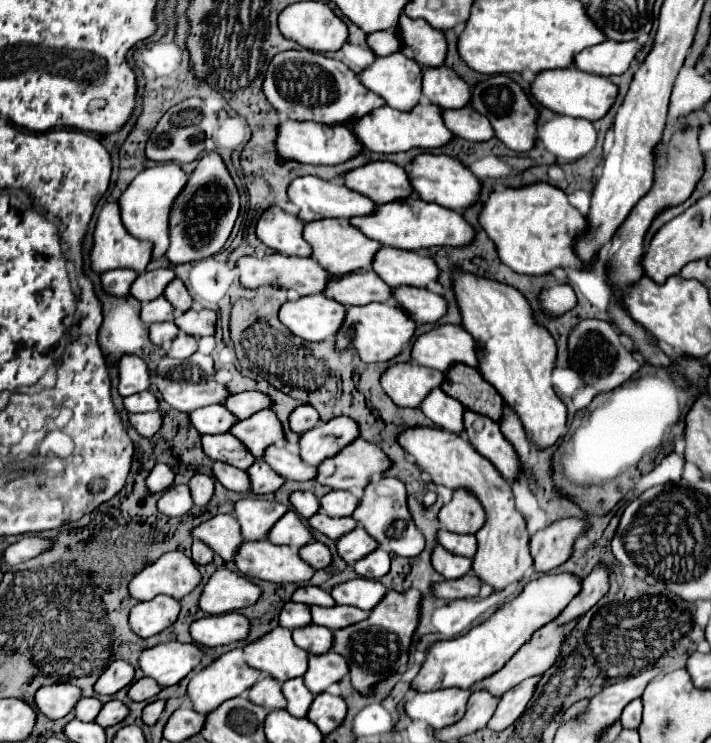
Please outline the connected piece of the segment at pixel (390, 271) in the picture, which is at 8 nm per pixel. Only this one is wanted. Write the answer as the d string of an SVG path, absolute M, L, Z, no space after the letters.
M382 247L380 251L376 251L370 267L390 287L426 287L430 281L436 281L438 277L438 269L432 257L396 247Z

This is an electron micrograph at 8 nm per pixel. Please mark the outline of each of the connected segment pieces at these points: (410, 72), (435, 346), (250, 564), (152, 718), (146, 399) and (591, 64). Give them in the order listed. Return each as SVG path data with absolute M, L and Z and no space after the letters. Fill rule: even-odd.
M402 51L376 57L376 61L360 73L360 81L372 93L380 95L386 105L400 111L412 109L422 95L422 67Z
M444 323L422 333L414 341L412 361L438 371L448 371L448 367L458 361L476 367L478 351L470 333L460 325Z
M268 539L242 541L234 563L242 575L274 583L304 583L314 575L314 569L298 557L296 549L274 545Z
M160 699L148 703L148 705L144 707L144 711L142 711L142 721L144 721L146 725L154 725L154 723L158 721L162 709L164 709L164 701L160 701Z
M142 391L136 395L130 395L124 399L124 409L128 413L146 413L146 411L156 411L158 401L150 391Z
M608 39L608 41L602 41L598 45L592 45L584 51L580 51L576 55L572 67L586 71L586 73L602 75L602 77L622 75L628 69L628 65L632 63L638 49L640 47L636 41L618 43L618 41Z

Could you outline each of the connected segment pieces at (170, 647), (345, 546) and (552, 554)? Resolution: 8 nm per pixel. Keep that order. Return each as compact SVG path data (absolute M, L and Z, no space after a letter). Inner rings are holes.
M162 643L140 653L138 665L144 675L158 681L158 685L170 687L184 679L202 661L202 651L194 643Z
M356 527L352 529L350 533L342 535L338 541L336 541L336 551L338 555L354 565L360 557L366 557L368 553L372 553L372 549L376 549L376 541L372 541L372 537L368 537L368 533L364 533L364 529Z
M570 517L554 521L546 529L530 535L530 555L534 559L534 569L538 573L546 573L562 565L570 557L572 545L584 529L586 523L582 519Z

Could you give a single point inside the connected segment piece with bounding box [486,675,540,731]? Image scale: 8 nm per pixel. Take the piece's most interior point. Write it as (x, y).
(512, 704)

